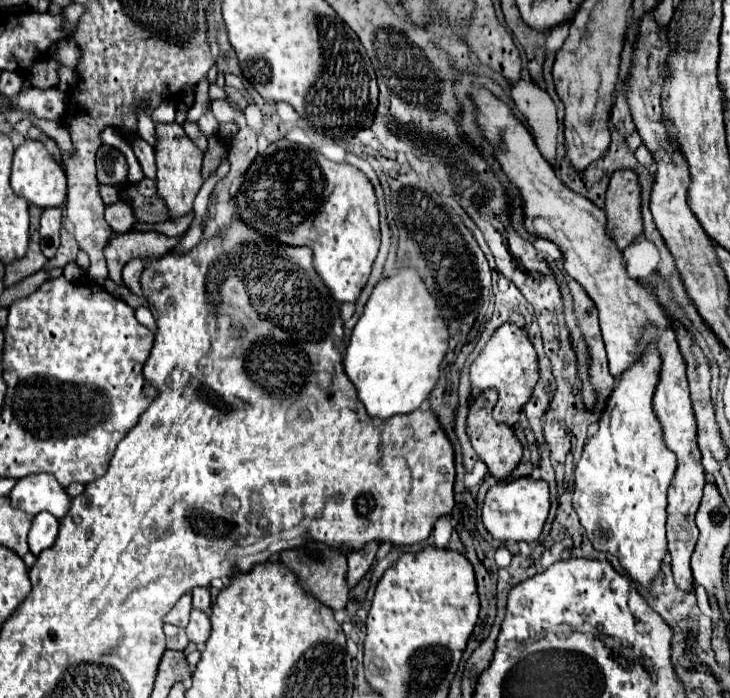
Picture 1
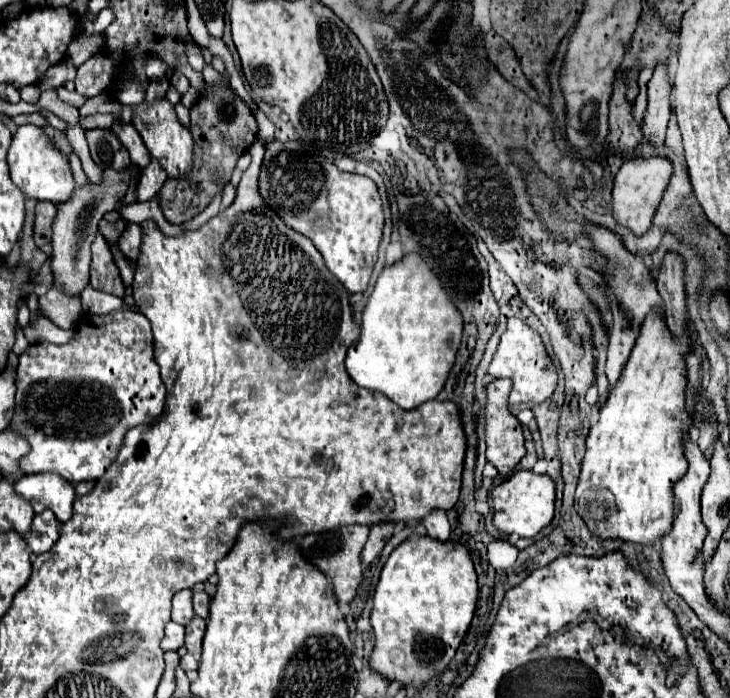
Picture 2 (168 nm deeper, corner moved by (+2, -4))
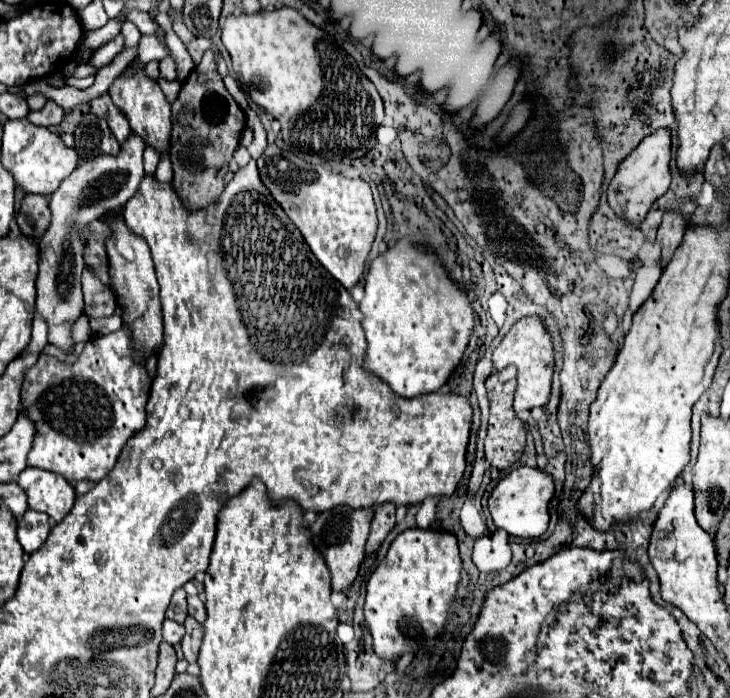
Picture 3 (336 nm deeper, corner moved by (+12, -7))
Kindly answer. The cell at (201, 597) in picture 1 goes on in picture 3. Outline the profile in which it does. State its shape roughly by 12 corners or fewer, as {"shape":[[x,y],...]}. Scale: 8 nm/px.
{"shape":[[188,596],[188,614],[206,620],[206,606],[198,596]]}

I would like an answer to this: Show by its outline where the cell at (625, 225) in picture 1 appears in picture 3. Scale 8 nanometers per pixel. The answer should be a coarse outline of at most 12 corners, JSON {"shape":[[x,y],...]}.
{"shape":[[670,132],[628,154],[608,186],[610,208],[638,226],[670,186]]}

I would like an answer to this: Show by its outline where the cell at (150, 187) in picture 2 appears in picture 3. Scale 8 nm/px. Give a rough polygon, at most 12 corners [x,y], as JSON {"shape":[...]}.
{"shape":[[154,148],[144,150],[146,176],[154,174],[158,162],[158,152]]}

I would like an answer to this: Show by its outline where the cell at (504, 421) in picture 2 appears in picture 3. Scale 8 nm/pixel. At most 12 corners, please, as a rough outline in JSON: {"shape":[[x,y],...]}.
{"shape":[[516,368],[488,376],[486,460],[508,470],[526,446],[512,412]]}

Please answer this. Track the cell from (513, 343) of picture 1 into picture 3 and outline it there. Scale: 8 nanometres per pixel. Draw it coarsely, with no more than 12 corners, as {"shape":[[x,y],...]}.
{"shape":[[536,316],[508,330],[492,354],[516,366],[514,412],[548,402],[552,340]]}

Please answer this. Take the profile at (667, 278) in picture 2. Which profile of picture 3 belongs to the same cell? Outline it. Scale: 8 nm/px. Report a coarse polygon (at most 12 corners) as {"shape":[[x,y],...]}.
{"shape":[[664,214],[656,240],[662,244],[660,266],[670,262],[684,236],[680,214]]}

